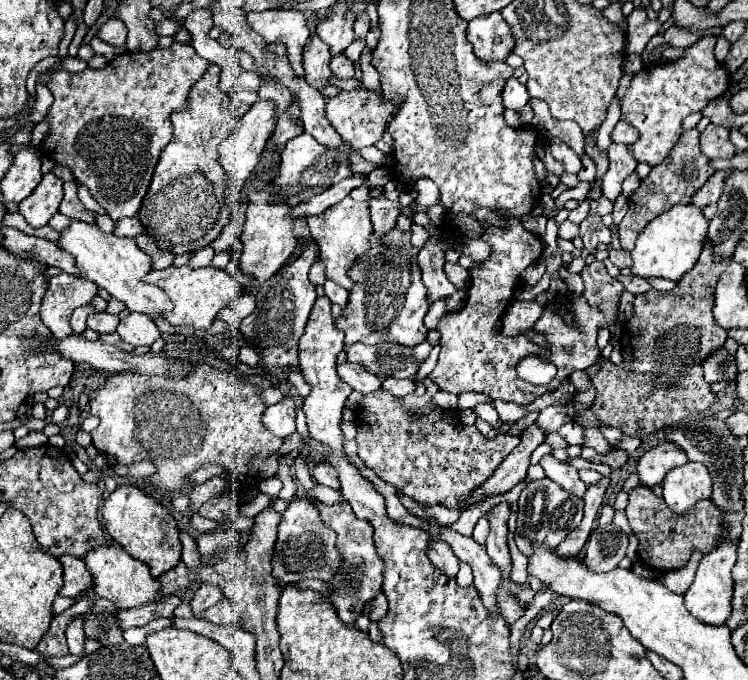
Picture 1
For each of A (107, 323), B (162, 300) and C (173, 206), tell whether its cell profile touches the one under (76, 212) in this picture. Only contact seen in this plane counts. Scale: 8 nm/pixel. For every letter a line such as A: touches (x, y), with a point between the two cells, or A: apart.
A: apart
B: touches (83, 221)
C: apart

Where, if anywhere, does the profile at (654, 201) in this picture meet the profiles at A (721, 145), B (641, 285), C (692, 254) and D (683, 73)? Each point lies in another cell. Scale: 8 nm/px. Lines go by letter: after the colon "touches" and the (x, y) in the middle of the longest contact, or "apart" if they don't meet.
A: touches (700, 148)
B: apart
C: touches (656, 217)
D: touches (669, 150)

